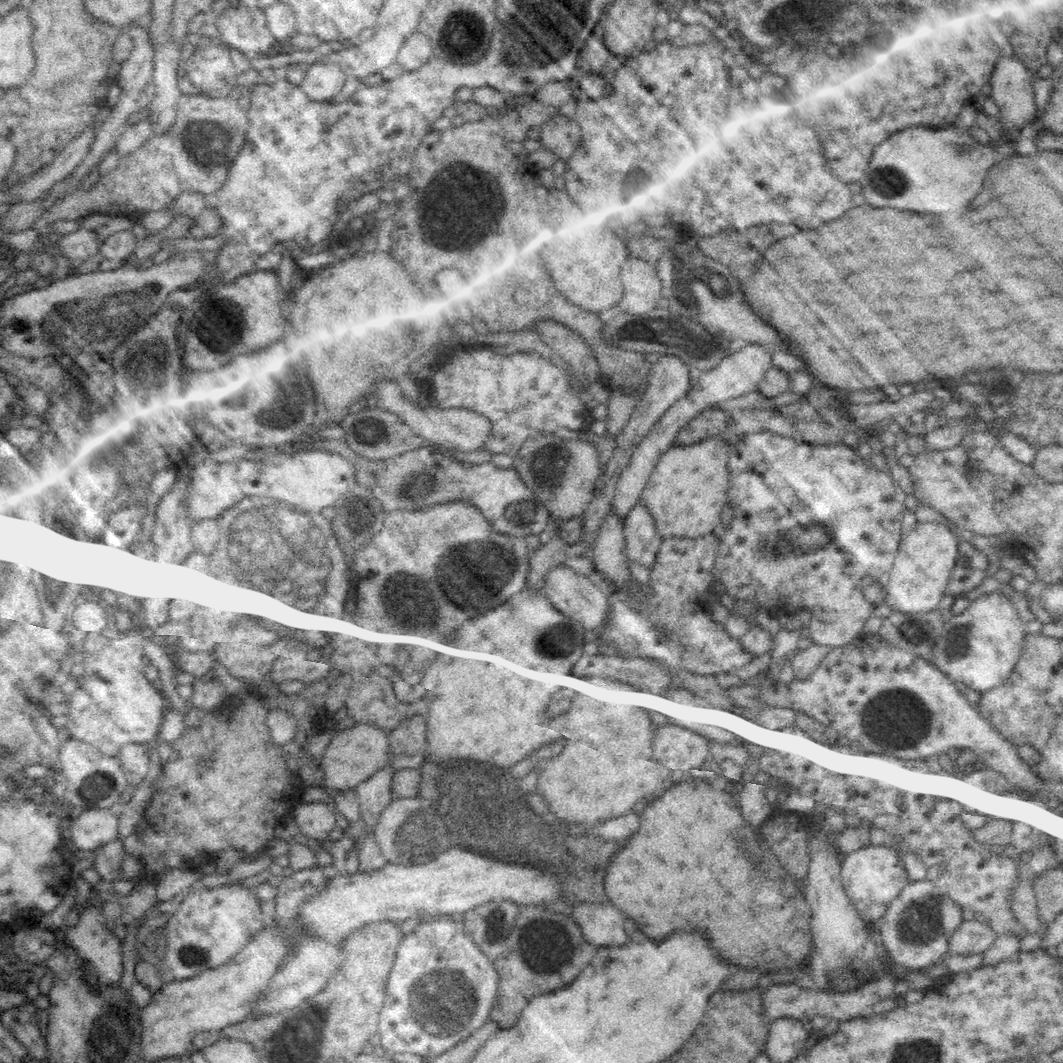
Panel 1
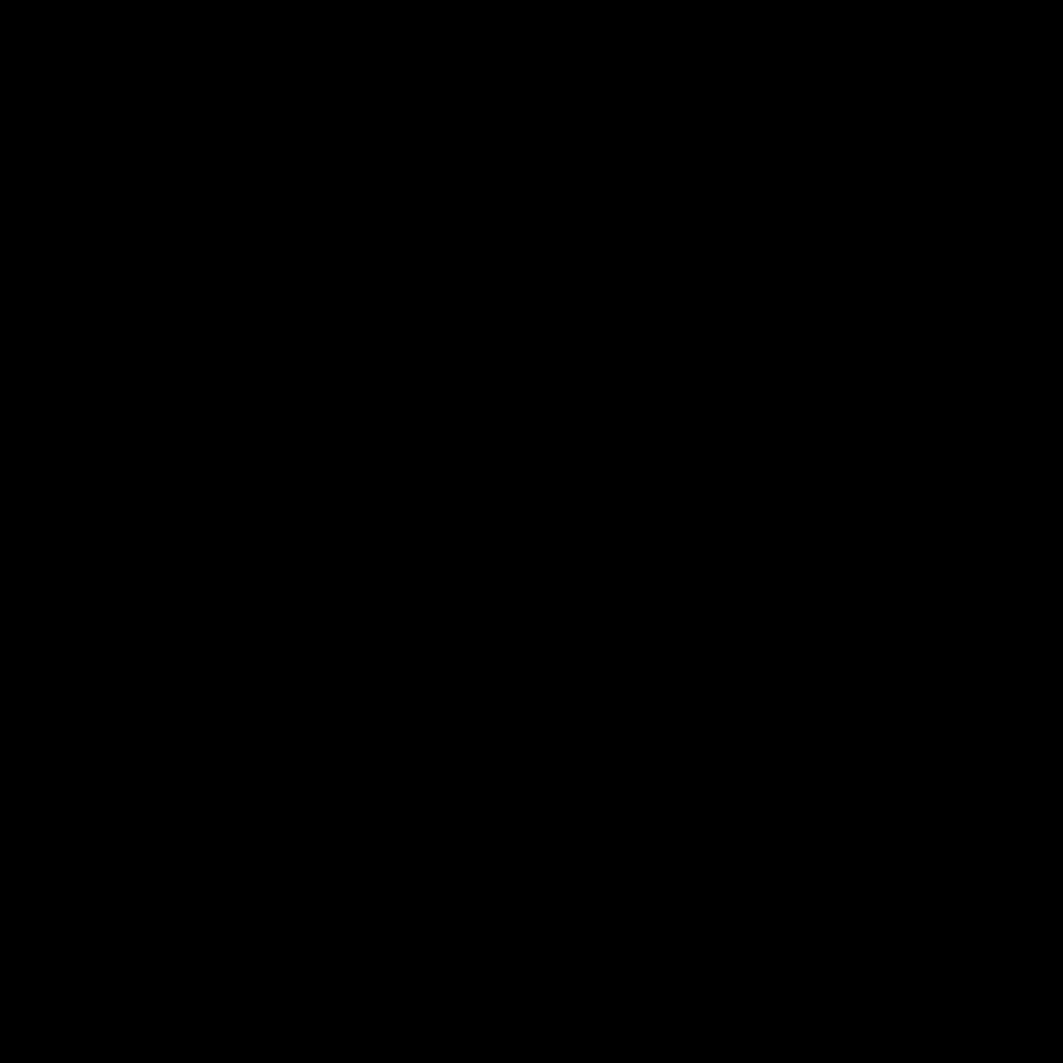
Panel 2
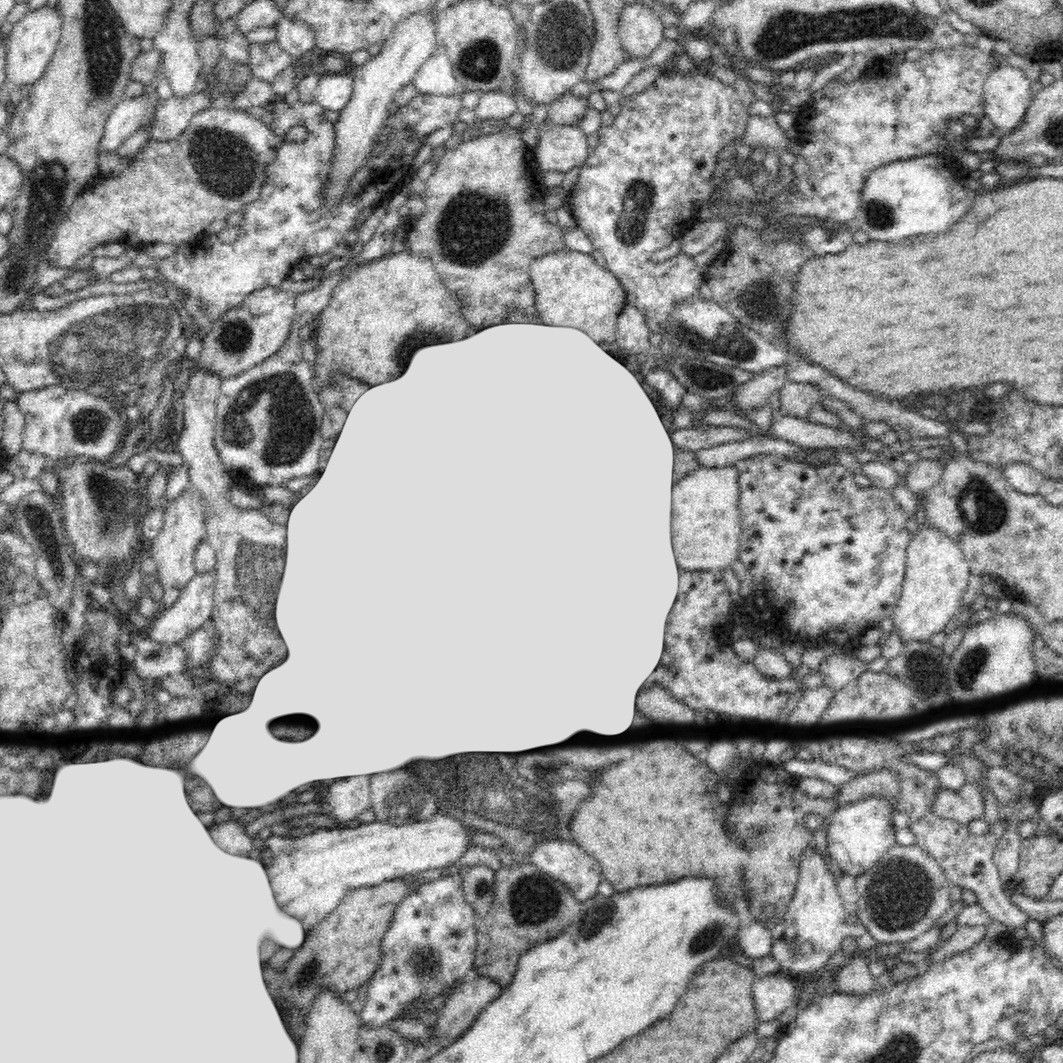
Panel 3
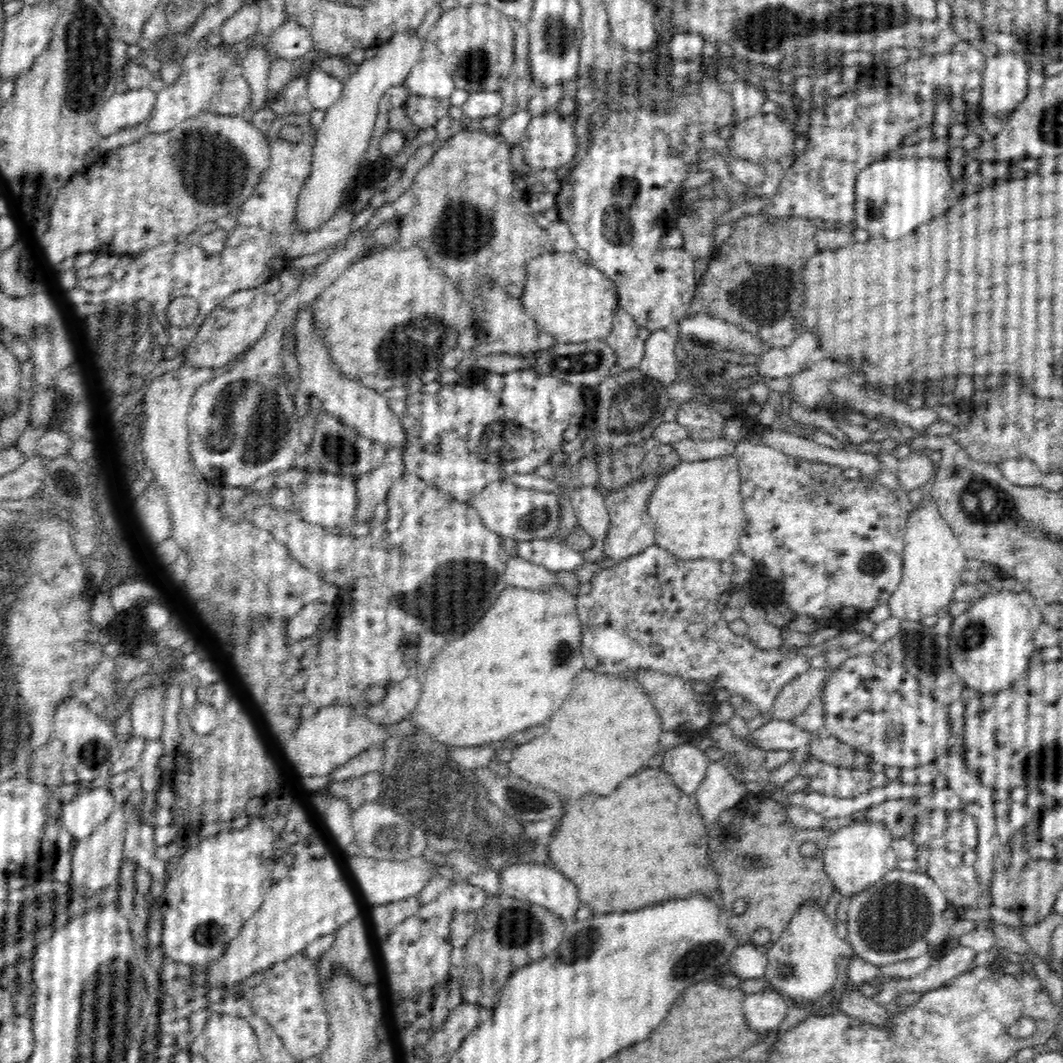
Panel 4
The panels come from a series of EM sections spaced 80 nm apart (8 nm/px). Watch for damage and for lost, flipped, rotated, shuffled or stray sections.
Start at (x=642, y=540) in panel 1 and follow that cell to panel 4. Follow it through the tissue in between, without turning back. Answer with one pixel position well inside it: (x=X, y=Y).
(x=631, y=530)

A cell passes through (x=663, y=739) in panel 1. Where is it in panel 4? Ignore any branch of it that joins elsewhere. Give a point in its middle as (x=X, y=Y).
(x=687, y=766)

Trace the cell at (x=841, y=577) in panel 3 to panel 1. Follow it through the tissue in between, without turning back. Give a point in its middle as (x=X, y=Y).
(x=812, y=528)

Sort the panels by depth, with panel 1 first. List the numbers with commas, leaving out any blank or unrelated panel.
1, 3, 4

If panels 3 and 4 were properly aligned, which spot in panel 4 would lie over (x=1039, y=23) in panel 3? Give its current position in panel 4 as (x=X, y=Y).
(x=1038, y=19)

